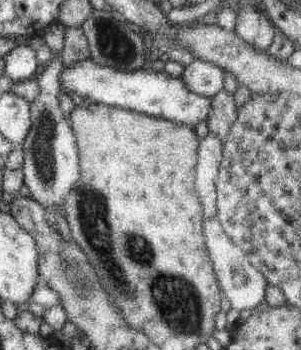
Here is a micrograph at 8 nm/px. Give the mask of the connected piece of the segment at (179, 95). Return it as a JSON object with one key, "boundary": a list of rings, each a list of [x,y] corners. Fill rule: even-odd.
{"boundary":[[[92,58],[64,66],[60,72],[60,88],[64,94],[88,98],[96,104],[118,106],[118,108],[134,110],[140,114],[147,114],[192,128],[207,120],[208,113],[210,113],[210,101],[212,101],[210,97],[190,92],[179,77],[172,77],[166,72],[154,72],[146,69],[126,72],[111,66],[104,66]]]}

